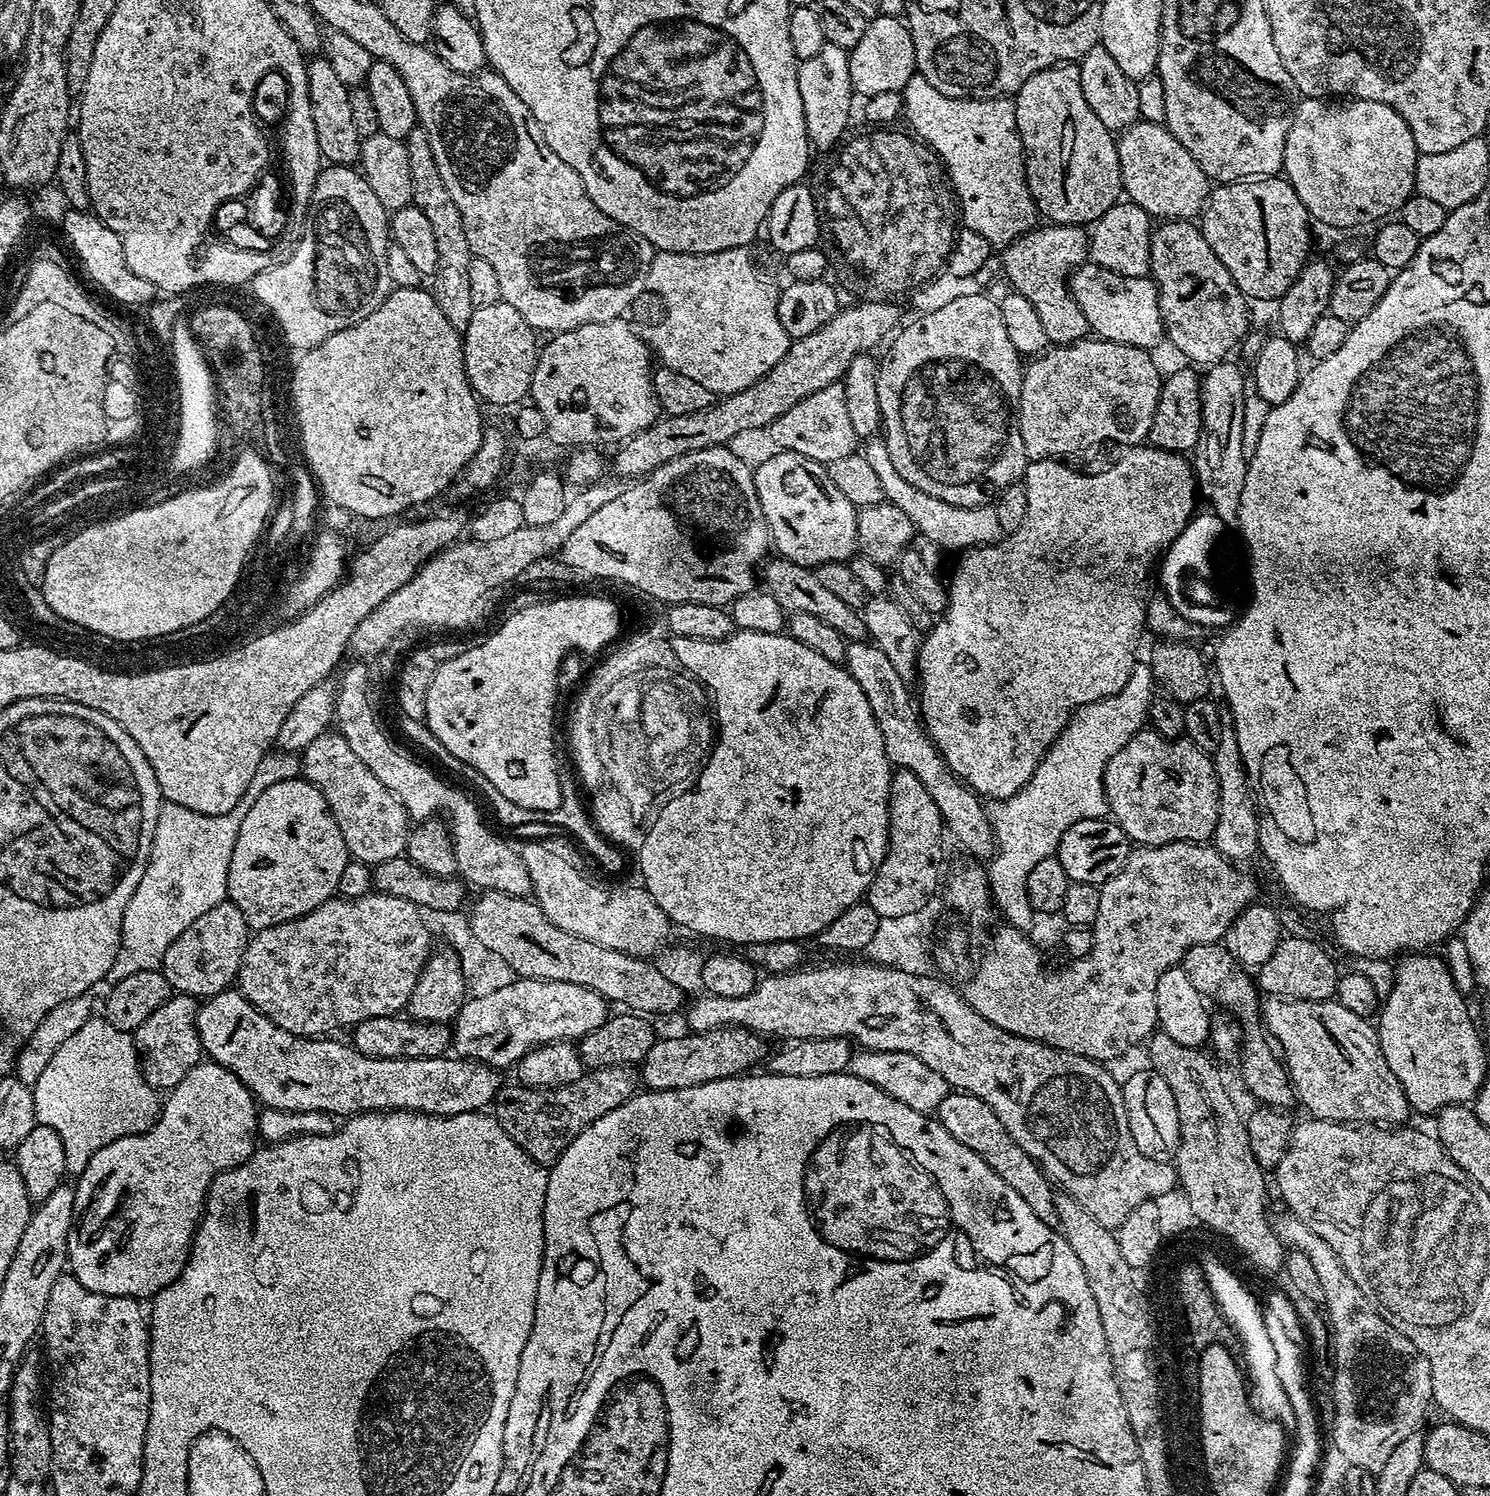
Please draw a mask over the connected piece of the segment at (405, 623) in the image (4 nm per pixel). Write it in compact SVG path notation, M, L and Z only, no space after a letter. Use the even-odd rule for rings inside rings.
M601 478L594 484L581 487L567 497L565 509L554 522L546 526L525 526L514 530L495 542L478 543L471 538L463 542L449 544L436 555L425 560L424 564L394 594L386 598L354 630L350 643L351 651L360 658L376 656L383 648L392 644L395 636L403 634L407 628L416 628L419 624L437 624L440 628L460 628L472 616L476 603L487 592L500 588L503 584L515 581L522 574L525 564L532 563L537 556L557 555L563 549L566 538L586 522L593 514L602 510L602 506L614 502L618 494L626 487L620 478Z

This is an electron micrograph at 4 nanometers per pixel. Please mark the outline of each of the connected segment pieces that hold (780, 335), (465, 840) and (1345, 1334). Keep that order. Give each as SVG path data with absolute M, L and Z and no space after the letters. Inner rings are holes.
M755 243L743 244L730 250L718 250L717 252L662 252L657 251L650 262L648 279L646 281L647 291L653 292L658 299L664 303L664 317L661 318L660 324L652 328L650 335L650 344L654 349L655 355L662 359L663 367L672 368L678 374L686 374L686 378L694 378L701 386L706 386L713 394L719 394L721 397L729 396L731 392L746 390L746 386L754 386L762 374L766 374L786 354L790 343L790 337L786 330L782 330L782 322L778 322L778 298L782 287L781 281L776 281L776 272L768 265L768 256L762 249L756 248Z
M354 660L338 680L334 720L341 736L349 743L350 750L399 798L413 821L431 819L440 813L438 811L445 810L449 832L452 833L457 871L469 885L474 884L480 890L496 889L500 893L527 897L532 891L532 883L519 851L486 824L479 808L468 795L445 784L430 767L396 746L382 730L370 702L370 674L365 664L365 661Z
M1285 1214L1286 1216L1275 1217L1274 1227L1278 1238L1284 1243L1285 1249L1292 1252L1301 1252L1310 1258L1314 1265L1314 1270L1318 1273L1322 1285L1322 1296L1324 1303L1323 1311L1326 1313L1326 1324L1331 1330L1332 1327L1332 1352L1336 1355L1336 1369L1333 1367L1330 1372L1331 1396L1334 1402L1332 1411L1332 1444L1340 1451L1340 1456L1345 1461L1345 1465L1370 1470L1373 1474L1382 1470L1386 1466L1386 1460L1390 1454L1394 1454L1394 1448L1398 1442L1402 1442L1406 1437L1413 1435L1416 1428L1428 1412L1428 1404L1433 1403L1432 1399L1432 1379L1430 1378L1430 1362L1378 1310L1368 1299L1362 1290L1358 1290L1358 1282L1350 1278L1346 1266L1334 1254L1334 1246L1330 1242L1322 1242L1306 1222L1302 1222L1295 1214Z

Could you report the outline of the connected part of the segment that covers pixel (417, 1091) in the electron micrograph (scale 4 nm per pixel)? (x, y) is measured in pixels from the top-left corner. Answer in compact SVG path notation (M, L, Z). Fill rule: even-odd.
M235 987L209 996L196 1009L196 1025L200 1047L207 1059L229 1068L251 1090L265 1108L287 1112L331 1112L337 1118L361 1112L425 1112L428 1116L453 1116L487 1109L500 1093L501 1073L477 1060L465 1060L452 1054L419 1056L418 1058L374 1058L353 1048L351 1043L336 1038L295 1036L277 1026L262 1010L258 1010Z

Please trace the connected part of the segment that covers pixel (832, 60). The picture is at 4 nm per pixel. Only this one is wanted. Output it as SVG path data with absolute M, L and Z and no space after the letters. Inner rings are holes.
M824 43L814 58L799 61L798 94L802 94L802 114L806 118L808 139L813 149L835 149L845 139L844 131L848 128L854 101L848 54L849 49Z

